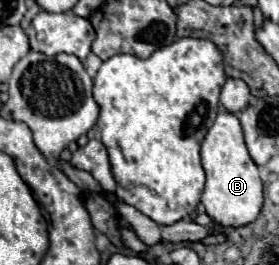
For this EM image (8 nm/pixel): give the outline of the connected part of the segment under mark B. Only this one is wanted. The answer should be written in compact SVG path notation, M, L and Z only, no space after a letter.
M219 112L215 124L209 128L205 140L201 142L201 164L207 174L201 204L209 218L221 226L241 228L251 224L263 206L263 182L259 178L259 168L251 160L239 118L231 112Z

